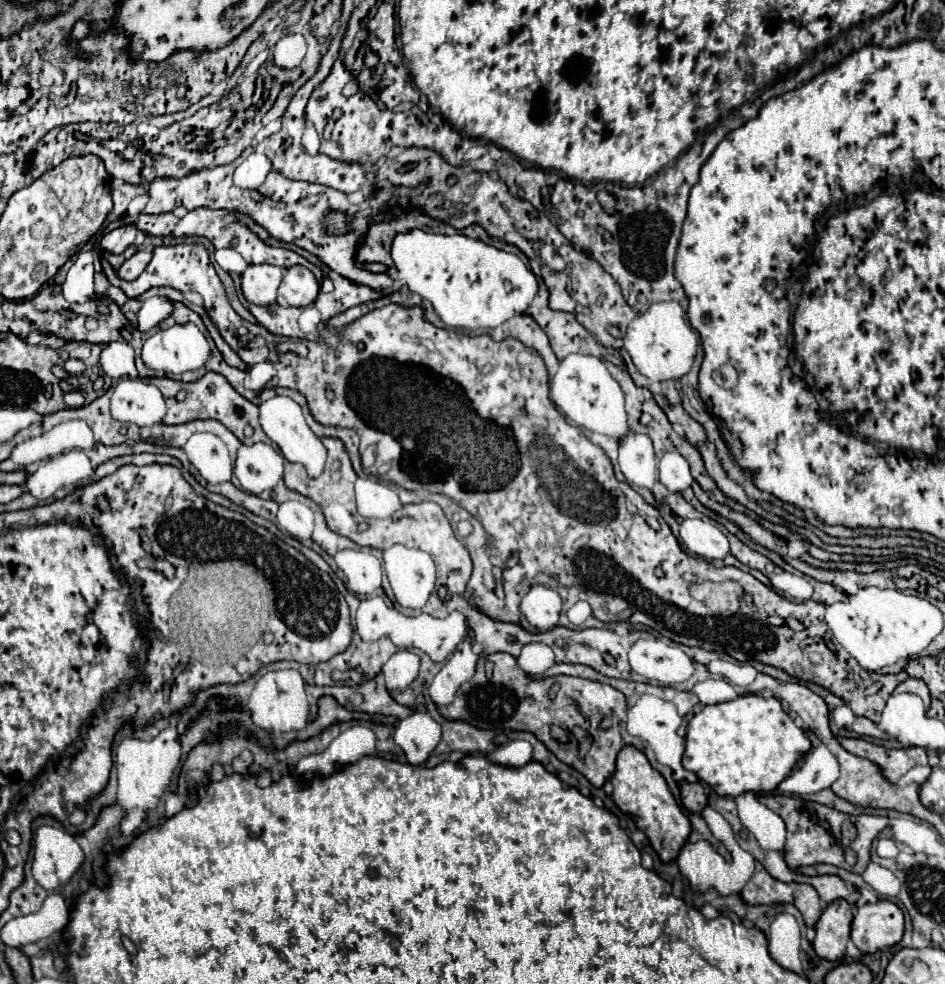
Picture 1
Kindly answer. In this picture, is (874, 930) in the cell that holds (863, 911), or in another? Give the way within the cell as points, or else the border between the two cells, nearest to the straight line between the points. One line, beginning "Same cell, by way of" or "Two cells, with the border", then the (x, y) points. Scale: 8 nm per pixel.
Same cell, by way of (863, 922)

